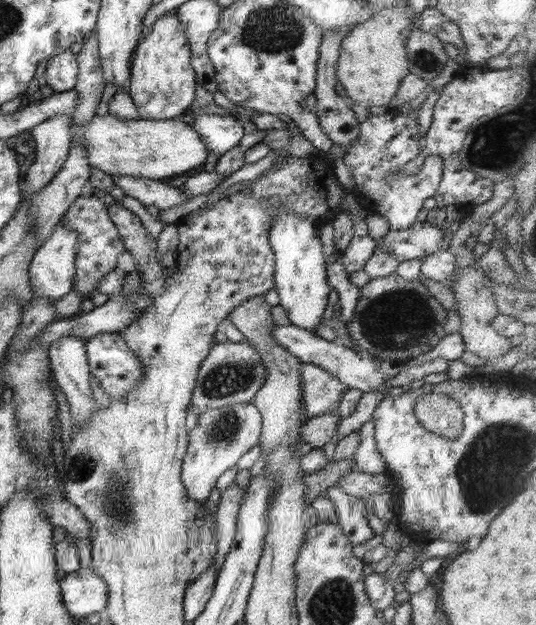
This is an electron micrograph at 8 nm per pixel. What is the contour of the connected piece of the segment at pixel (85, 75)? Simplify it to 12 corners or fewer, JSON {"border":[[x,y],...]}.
{"border":[[95,30],[80,44],[71,122],[88,126],[106,86]]}

